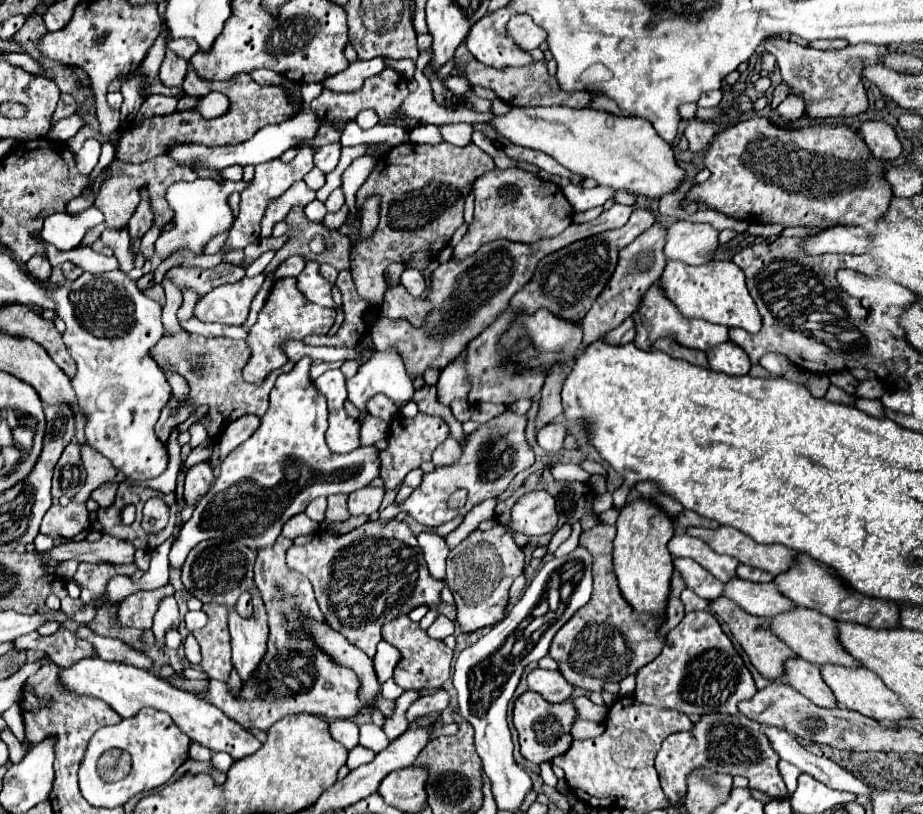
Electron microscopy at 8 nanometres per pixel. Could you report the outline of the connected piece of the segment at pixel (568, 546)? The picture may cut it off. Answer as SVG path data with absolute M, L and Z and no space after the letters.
M574 523L572 525L572 535L556 549L556 553L554 553L554 557L564 557L564 555L568 555L568 553L572 553L576 547L578 547L578 539L580 539L580 531L582 531L582 527L580 527L580 523Z

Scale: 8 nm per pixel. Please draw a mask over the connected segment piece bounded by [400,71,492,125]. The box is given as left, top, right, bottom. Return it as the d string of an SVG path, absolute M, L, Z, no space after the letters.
M418 71L416 75L418 81L418 89L414 93L410 93L404 103L402 103L402 117L410 117L410 119L418 119L420 123L432 123L432 125L446 125L446 123L478 123L478 121L488 121L492 117L492 113L478 113L472 109L466 109L462 105L458 107L442 107L434 101L432 95L432 87L426 87L428 79L422 71Z

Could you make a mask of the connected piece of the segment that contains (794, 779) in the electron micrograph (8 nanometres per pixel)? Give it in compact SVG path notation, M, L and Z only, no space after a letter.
M780 761L780 773L784 775L784 781L786 781L786 787L790 793L796 791L796 785L798 785L798 777L802 775L800 769L796 769L794 765L790 765L788 761Z

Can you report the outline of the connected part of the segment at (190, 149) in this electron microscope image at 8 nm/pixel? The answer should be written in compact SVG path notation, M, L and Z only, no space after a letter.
M311 83L300 85L301 94L304 102L304 109L284 121L284 123L278 123L278 125L272 125L272 127L264 127L264 131L258 131L252 139L240 143L240 145L230 145L230 147L204 147L204 145L176 145L172 147L172 151L168 153L172 159L180 161L182 165L186 167L194 167L194 165L204 165L204 167L212 167L212 169L224 169L228 165L258 165L258 163L264 163L264 161L272 161L272 159L278 159L284 151L292 149L292 147L302 147L308 139L312 139L316 133L318 133L318 127L320 127L320 119L314 115L312 117L312 109L310 109L310 102L319 96L324 86L322 83Z

